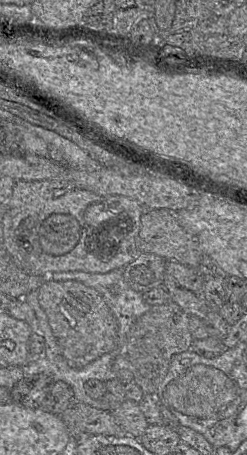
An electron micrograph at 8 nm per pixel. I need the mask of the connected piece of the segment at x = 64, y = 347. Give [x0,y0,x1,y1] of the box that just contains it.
[38,278,118,369]

